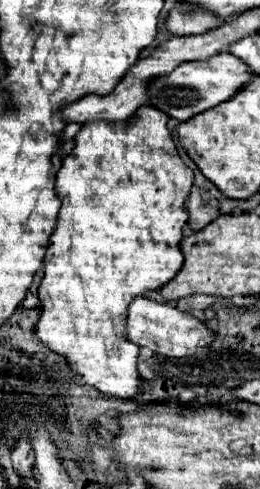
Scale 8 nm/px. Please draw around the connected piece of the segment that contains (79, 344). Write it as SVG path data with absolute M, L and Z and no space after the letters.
M141 106L137 110L137 114L133 118L129 118L127 122L87 122L83 124L81 132L75 138L75 150L63 160L63 166L57 172L57 182L55 182L55 190L61 198L61 210L59 210L59 220L57 220L57 228L49 240L49 248L45 254L45 274L39 286L39 306L41 306L41 318L35 326L35 336L41 344L45 344L51 352L63 356L69 364L69 368L77 374L75 382L79 386L91 386L95 390L99 390L105 396L111 398L123 398L123 400L131 400L139 394L139 372L137 372L137 360L139 360L139 346L135 346L133 342L127 340L127 308L131 304L133 298L137 296L145 296L147 292L159 290L161 286L165 286L183 266L183 254L179 250L181 238L183 238L183 226L189 220L189 214L185 210L185 200L189 198L189 190L193 186L193 170L189 166L185 166L185 162L179 158L175 142L171 138L171 132L167 128L167 120L169 116L151 108L151 106Z

